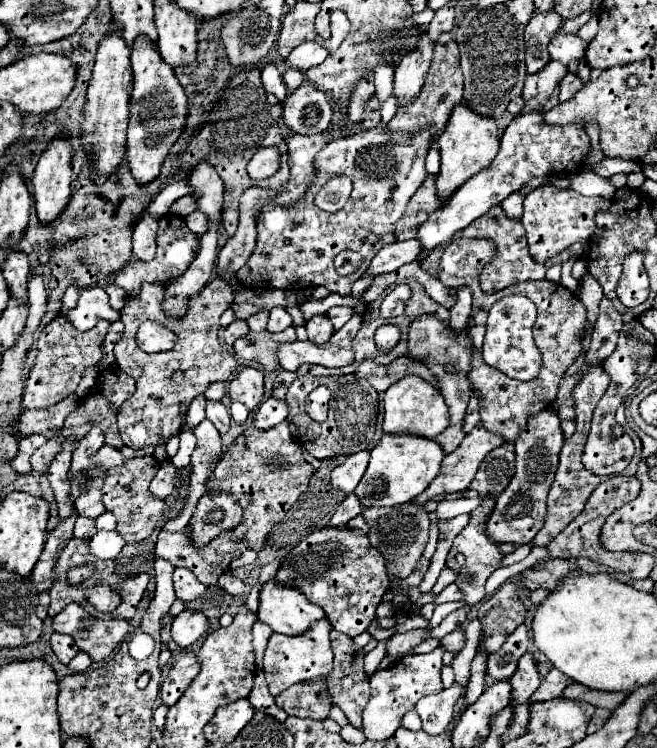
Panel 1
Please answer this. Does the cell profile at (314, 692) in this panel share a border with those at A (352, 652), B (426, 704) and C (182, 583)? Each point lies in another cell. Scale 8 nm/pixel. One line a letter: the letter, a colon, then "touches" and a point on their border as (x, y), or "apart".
A: touches (328, 691)
B: apart
C: apart

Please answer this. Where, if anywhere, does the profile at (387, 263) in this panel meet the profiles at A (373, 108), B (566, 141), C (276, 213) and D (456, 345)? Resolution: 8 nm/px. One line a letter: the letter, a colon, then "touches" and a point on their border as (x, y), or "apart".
A: apart
B: touches (420, 247)
C: touches (369, 265)
D: apart

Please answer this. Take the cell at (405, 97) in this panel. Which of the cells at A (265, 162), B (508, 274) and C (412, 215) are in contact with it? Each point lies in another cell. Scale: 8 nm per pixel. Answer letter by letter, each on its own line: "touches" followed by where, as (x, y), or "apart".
A: apart
B: apart
C: apart

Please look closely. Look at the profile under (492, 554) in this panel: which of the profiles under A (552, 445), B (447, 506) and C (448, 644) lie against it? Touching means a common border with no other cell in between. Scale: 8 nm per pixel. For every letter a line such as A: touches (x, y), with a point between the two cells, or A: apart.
A: touches (487, 521)
B: touches (477, 505)
C: touches (450, 632)

